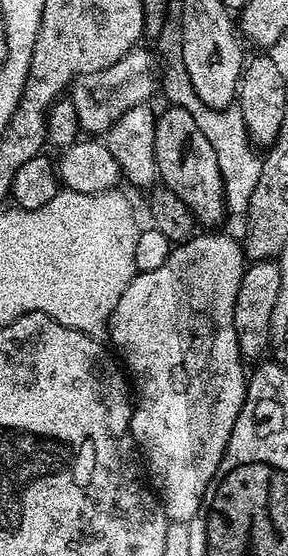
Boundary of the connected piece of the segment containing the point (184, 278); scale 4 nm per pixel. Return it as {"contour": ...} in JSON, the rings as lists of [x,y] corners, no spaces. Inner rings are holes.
{"contour":[[[218,230],[207,232],[210,232],[207,236],[195,234],[182,244],[171,247],[168,254],[168,262],[164,262],[164,266],[159,266],[156,270],[138,272],[133,282],[128,286],[128,290],[124,290],[124,294],[120,294],[120,302],[116,302],[116,310],[112,310],[110,315],[108,329],[109,343],[112,348],[112,343],[114,343],[115,349],[113,348],[113,351],[120,357],[121,363],[132,381],[132,407],[134,413],[130,419],[130,433],[141,459],[142,456],[146,459],[144,472],[148,477],[149,487],[153,489],[158,499],[162,501],[162,509],[166,517],[175,525],[182,524],[182,526],[189,525],[195,514],[200,510],[204,494],[208,490],[208,486],[212,482],[212,478],[226,453],[228,438],[232,434],[232,426],[240,414],[242,403],[246,400],[246,385],[248,383],[248,372],[247,369],[242,369],[244,361],[240,354],[240,346],[236,342],[236,326],[234,325],[236,290],[240,290],[240,282],[247,270],[248,259],[243,251],[243,245],[238,240],[236,242],[230,236],[221,236]]]}

